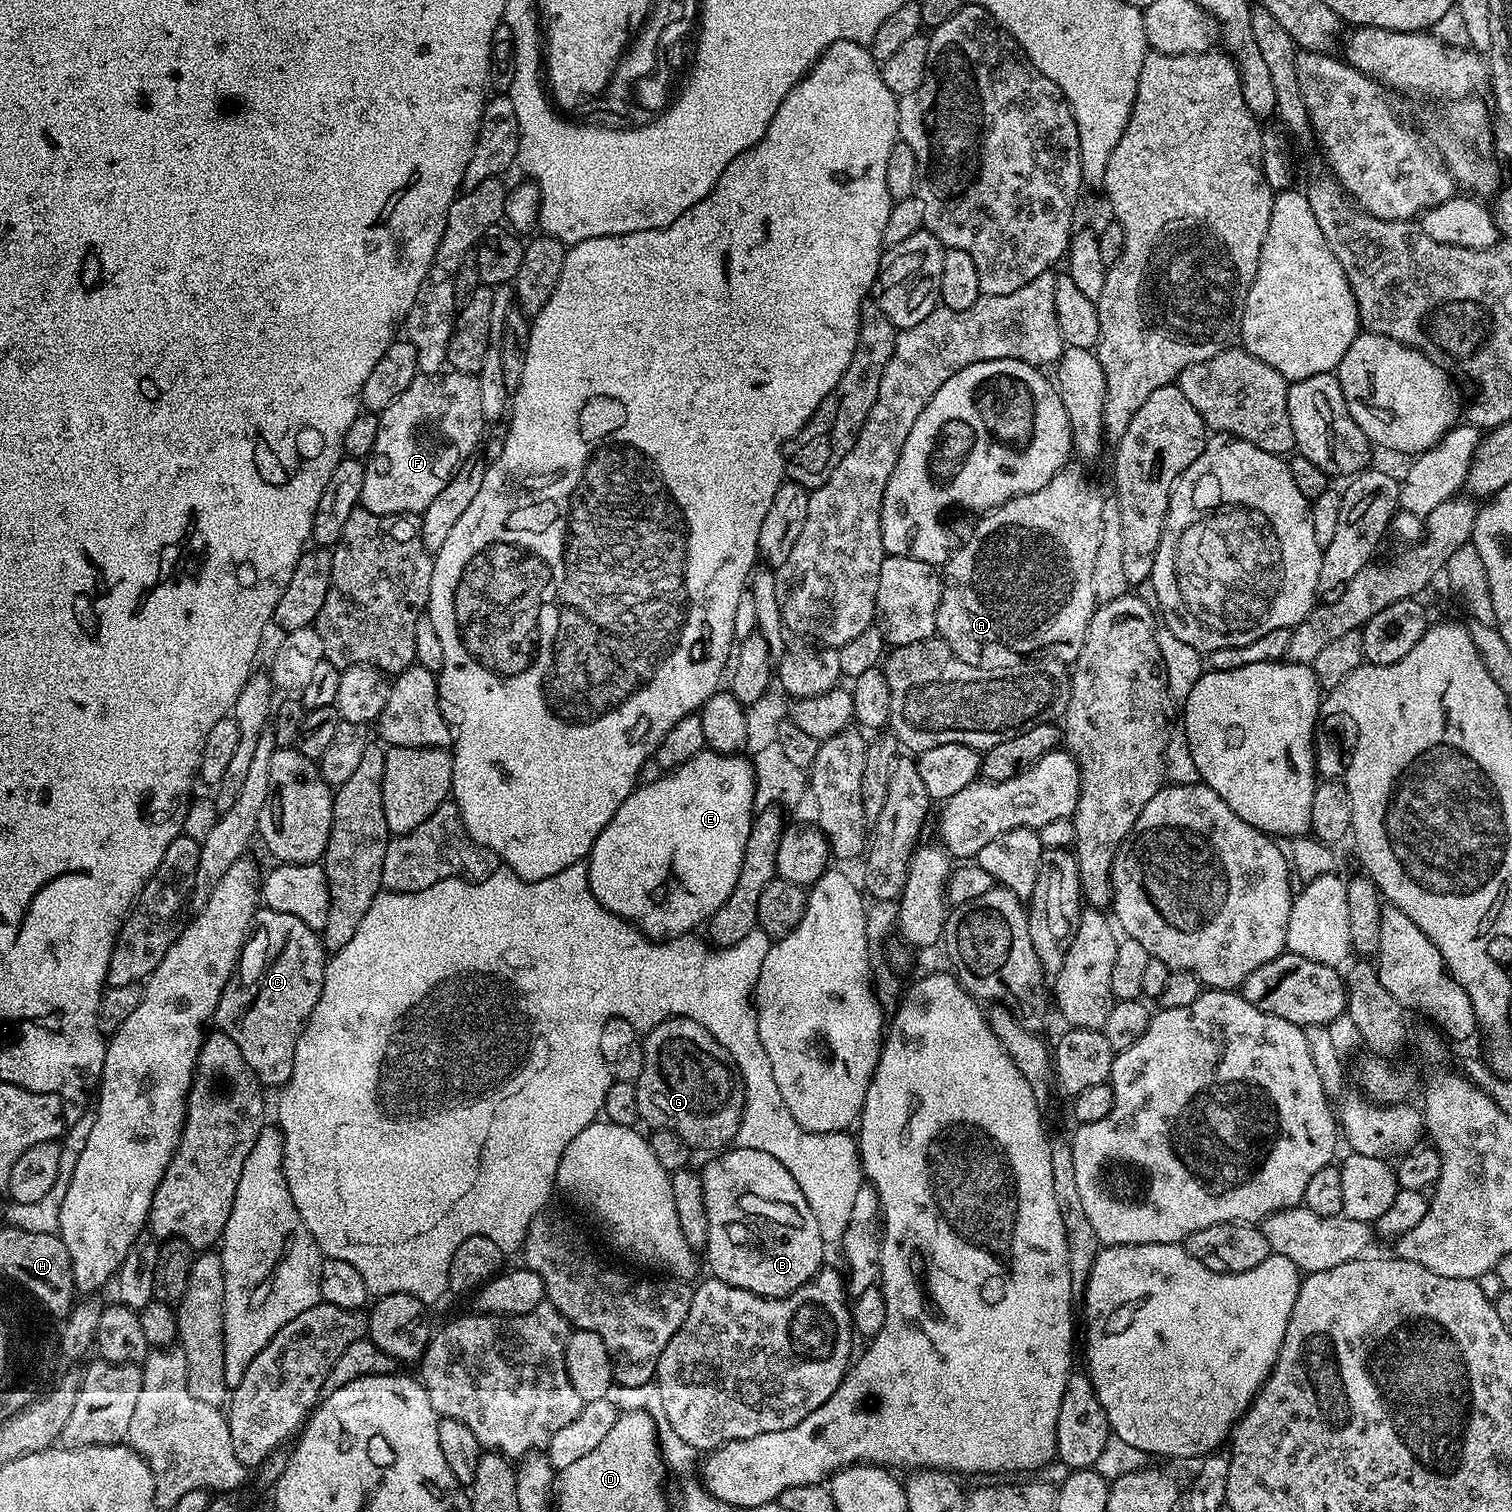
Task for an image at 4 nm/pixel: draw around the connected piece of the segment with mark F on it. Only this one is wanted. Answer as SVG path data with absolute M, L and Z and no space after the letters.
M448 370L435 376L420 374L389 408L379 413L378 439L364 464L360 495L363 508L379 516L399 512L423 514L426 506L442 494L442 489L454 478L454 474L458 474L460 467L477 451L476 443L486 427L482 414L482 394L478 394L479 385L479 379L466 372Z

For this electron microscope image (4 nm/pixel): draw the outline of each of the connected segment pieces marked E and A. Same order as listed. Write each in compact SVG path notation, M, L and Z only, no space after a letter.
M705 750L699 752L694 758L690 758L690 762L686 762L680 768L665 771L664 776L658 778L658 782L633 788L632 793L626 798L626 802L622 802L622 806L618 806L618 814L614 814L614 818L610 818L606 830L602 830L602 834L598 834L594 846L586 857L590 890L594 894L594 898L598 898L602 907L610 910L616 916L621 916L629 924L635 924L649 940L667 940L674 936L682 936L696 930L700 923L701 927L712 919L712 915L723 906L726 898L730 898L730 890L734 890L734 886L738 882L738 870L742 870L742 854L746 854L746 838L750 838L752 829L756 808L755 770L753 761L745 756L744 754L724 755Z
M1069 462L1042 490L1027 492L1007 500L998 508L993 508L987 514L981 515L972 532L972 537L964 545L957 547L952 555L948 557L948 563L942 568L942 587L940 590L940 605L936 615L936 631L939 639L945 640L954 650L962 662L966 662L975 668L985 664L1000 664L1007 656L1028 656L1031 652L1044 652L1055 644L1068 644L1068 660L1075 662L1082 646L1086 642L1086 630L1090 626L1090 618L1096 613L1097 602L1094 598L1093 571L1094 557L1098 555L1098 538L1102 538L1102 506L1105 497L1088 481L1084 473L1085 465L1080 462Z

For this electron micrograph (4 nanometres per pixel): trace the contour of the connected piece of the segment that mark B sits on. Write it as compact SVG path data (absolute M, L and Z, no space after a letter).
M732 1146L713 1156L716 1157L705 1168L702 1168L700 1172L702 1190L706 1198L706 1218L710 1222L706 1255L708 1255L708 1264L712 1267L711 1275L730 1286L738 1286L742 1290L750 1290L759 1296L789 1296L791 1292L798 1290L806 1282L814 1279L825 1263L824 1251L826 1251L826 1245L822 1234L818 1234L818 1221L814 1219L814 1213L810 1211L810 1206L806 1203L806 1194L802 1194L802 1190L798 1190L798 1182L794 1182L794 1177L790 1175L790 1170L786 1170L786 1166L782 1166L782 1162L778 1162L778 1158L774 1158L771 1154L766 1154L766 1150L750 1150L749 1148Z

